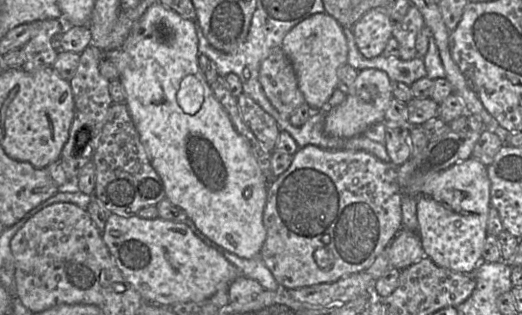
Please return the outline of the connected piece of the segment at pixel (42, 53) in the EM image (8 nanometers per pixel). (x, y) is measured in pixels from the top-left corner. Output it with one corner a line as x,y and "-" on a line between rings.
46,19
25,24
32,24
33,28
32,38
22,48
20,48
24,53
24,61
21,69
31,72
45,67
52,67
58,56
58,51
53,48
51,39
54,35
62,32
60,21
58,19

